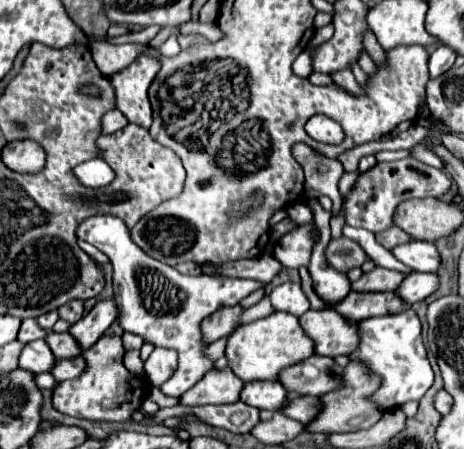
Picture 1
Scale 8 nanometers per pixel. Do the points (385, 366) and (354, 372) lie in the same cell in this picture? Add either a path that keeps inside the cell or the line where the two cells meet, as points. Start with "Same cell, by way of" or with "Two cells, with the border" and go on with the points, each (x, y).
Two cells, with the border (351, 360), (363, 362), (371, 371), (378, 373), (378, 376), (382, 377), (380, 389), (373, 395), (373, 399), (386, 410)

